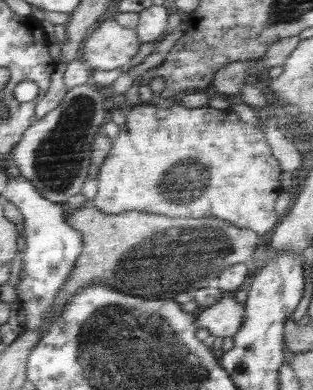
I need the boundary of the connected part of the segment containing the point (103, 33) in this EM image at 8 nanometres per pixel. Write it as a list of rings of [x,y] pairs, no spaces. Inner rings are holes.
[[[113,18],[105,19],[103,24],[91,33],[91,38],[88,38],[85,42],[81,56],[83,61],[89,62],[92,70],[125,69],[131,58],[139,52],[141,44],[142,42],[134,29],[124,27]]]

